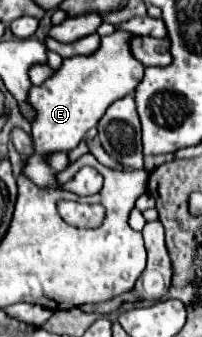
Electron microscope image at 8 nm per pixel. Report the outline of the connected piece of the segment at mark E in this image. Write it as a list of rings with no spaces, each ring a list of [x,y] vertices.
[[[115,31],[107,37],[101,37],[101,45],[95,53],[63,59],[61,67],[43,85],[29,89],[27,105],[35,111],[35,117],[31,121],[31,139],[35,153],[29,157],[23,173],[39,187],[55,185],[55,173],[43,161],[43,157],[53,151],[75,149],[85,133],[99,123],[107,107],[123,95],[131,95],[143,79],[145,67],[139,65],[131,51],[127,51],[127,39],[129,33],[125,31]]]

